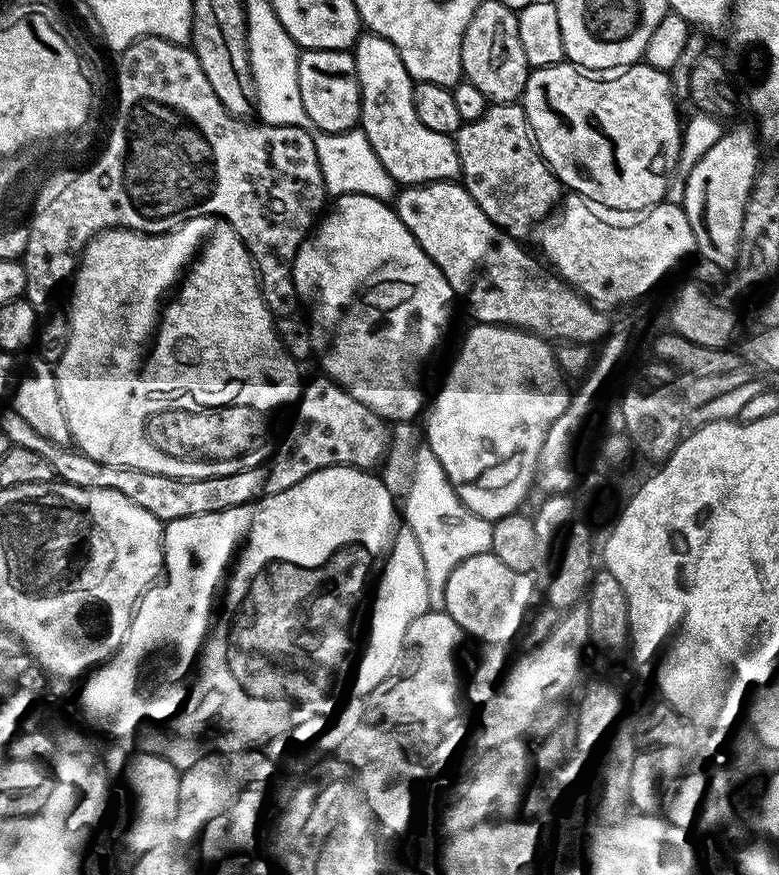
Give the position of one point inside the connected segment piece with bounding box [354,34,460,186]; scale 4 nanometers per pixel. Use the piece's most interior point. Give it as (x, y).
(412, 155)

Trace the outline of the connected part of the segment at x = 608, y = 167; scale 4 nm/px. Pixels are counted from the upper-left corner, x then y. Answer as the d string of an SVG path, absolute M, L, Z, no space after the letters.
M571 62L562 64L551 64L545 68L533 68L528 73L528 81L524 87L522 103L526 110L528 125L532 128L532 138L536 141L536 148L540 157L546 161L548 167L561 182L561 185L569 193L584 197L585 201L599 206L601 209L614 208L620 212L641 213L643 210L653 208L655 204L661 203L668 194L668 177L672 175L678 162L680 153L680 138L682 135L682 116L676 113L678 101L672 93L672 84L669 73L662 68L655 68L643 62L637 62L630 68L625 68L610 80L594 80L593 75L582 71L577 65Z

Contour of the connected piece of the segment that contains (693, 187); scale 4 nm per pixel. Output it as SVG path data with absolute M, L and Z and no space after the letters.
M740 124L729 132L727 129L718 138L718 142L714 142L714 146L710 146L710 150L698 158L694 170L690 170L684 183L682 207L686 218L690 218L690 230L694 230L696 252L702 259L725 270L735 265L736 256L740 253L746 202L762 163L759 146L755 127L747 128Z

